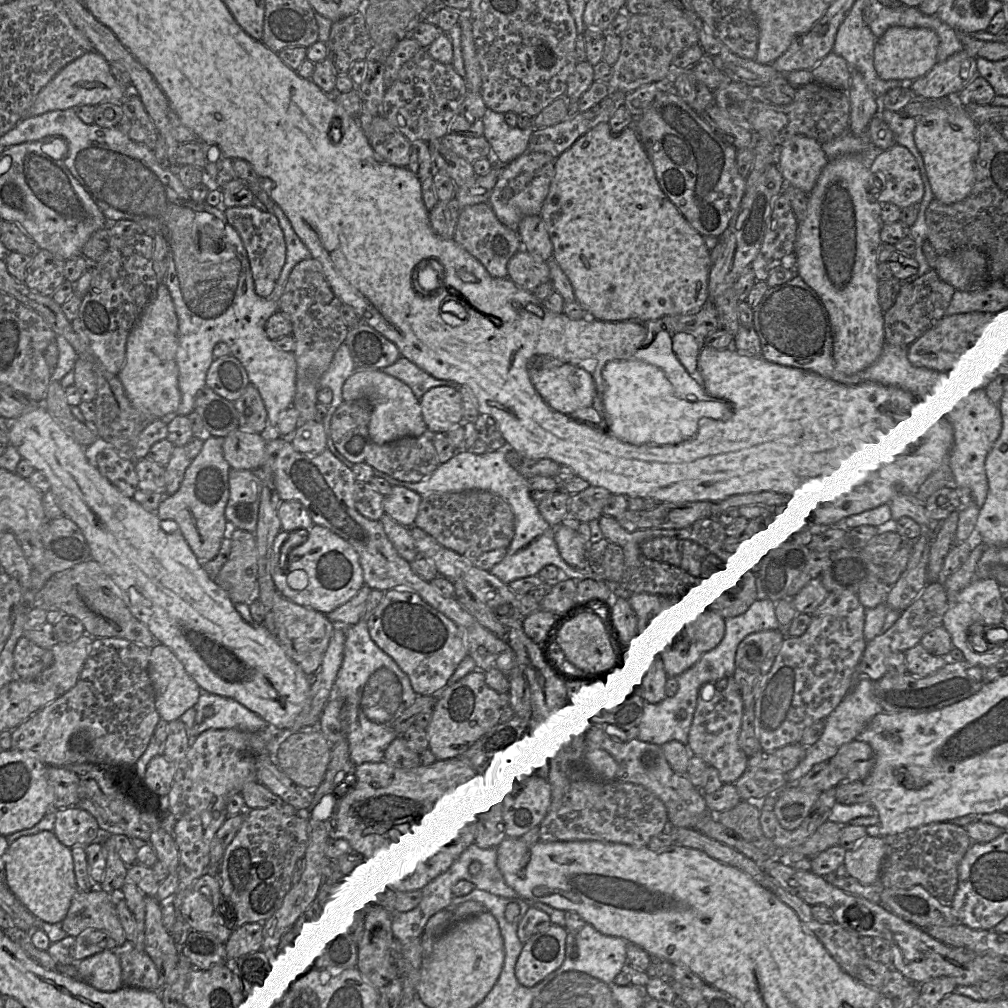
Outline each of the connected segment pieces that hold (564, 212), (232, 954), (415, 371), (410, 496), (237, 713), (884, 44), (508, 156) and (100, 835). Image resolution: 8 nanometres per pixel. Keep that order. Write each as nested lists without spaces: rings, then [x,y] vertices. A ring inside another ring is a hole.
[[[600,123],[582,135],[569,149],[556,158],[554,176],[543,202],[540,216],[553,245],[553,257],[571,283],[576,301],[586,314],[590,315],[590,318],[607,322],[638,321],[645,323],[665,316],[695,314],[709,300],[710,252],[703,236],[691,227],[661,190],[653,164],[633,126],[625,128],[619,134],[613,134],[608,123]]]
[[[247,923],[233,931],[225,944],[228,961],[225,966],[237,971],[241,977],[241,967],[248,960],[267,961],[276,957],[277,940],[268,936],[267,931],[258,923]]]
[[[402,356],[394,364],[380,370],[404,382],[418,400],[428,390],[437,386],[448,386],[456,390],[458,390],[458,386],[462,386],[453,381],[435,379]]]
[[[392,486],[390,493],[384,497],[384,513],[397,523],[411,527],[418,513],[421,496],[405,487]]]
[[[201,691],[194,709],[198,726],[189,730],[189,736],[192,738],[196,738],[206,730],[236,729],[243,732],[258,732],[273,727],[239,702],[205,691]],[[206,706],[214,709],[213,716],[204,718],[202,712]]]
[[[892,26],[877,38],[874,47],[874,68],[883,80],[912,82],[925,75],[937,62],[939,39],[929,28]]]
[[[487,107],[482,122],[483,136],[491,146],[492,158],[495,162],[506,165],[528,150],[530,137],[535,130],[534,126],[526,129],[511,127],[505,121],[504,114]]]
[[[78,806],[66,807],[56,812],[53,832],[58,840],[68,848],[102,843],[106,835],[111,835],[104,833],[97,820]]]

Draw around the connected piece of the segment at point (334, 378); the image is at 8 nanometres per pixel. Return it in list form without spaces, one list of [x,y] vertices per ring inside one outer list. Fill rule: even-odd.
[[[343,342],[336,351],[334,358],[319,381],[320,388],[329,388],[332,391],[332,402],[329,406],[339,403],[344,382],[356,371],[349,347]]]

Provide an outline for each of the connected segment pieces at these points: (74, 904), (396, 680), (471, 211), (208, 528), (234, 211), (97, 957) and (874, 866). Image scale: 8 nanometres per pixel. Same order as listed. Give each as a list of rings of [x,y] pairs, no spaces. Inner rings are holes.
[[[100,888],[74,895],[61,928],[75,938],[87,929],[96,929],[107,932],[118,946],[127,941],[114,898]]]
[[[367,617],[345,628],[342,678],[338,695],[347,706],[348,741],[356,766],[385,762],[385,752],[399,735],[404,713],[416,701],[417,694],[408,675],[371,638]]]
[[[488,202],[470,205],[460,211],[454,241],[474,256],[495,278],[508,278],[507,264],[510,258],[522,249],[518,231],[504,225],[495,215]]]
[[[207,436],[200,453],[186,469],[180,488],[171,496],[165,496],[157,510],[160,521],[177,522],[192,552],[202,561],[214,559],[224,538],[230,538],[230,523],[225,517],[229,499],[228,475],[230,465],[223,454],[223,437]]]
[[[254,205],[227,208],[224,214],[245,248],[256,294],[268,297],[275,288],[286,259],[286,244],[278,219],[272,212],[260,211]]]
[[[103,950],[76,963],[78,978],[100,991],[113,992],[123,986],[119,955]]]
[[[867,835],[855,848],[846,851],[844,865],[849,876],[871,885],[879,882],[884,855],[884,839]]]

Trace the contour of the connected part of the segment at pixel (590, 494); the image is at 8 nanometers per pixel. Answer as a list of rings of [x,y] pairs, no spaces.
[[[589,486],[577,495],[570,496],[568,511],[582,523],[598,520],[611,495],[604,488]]]

